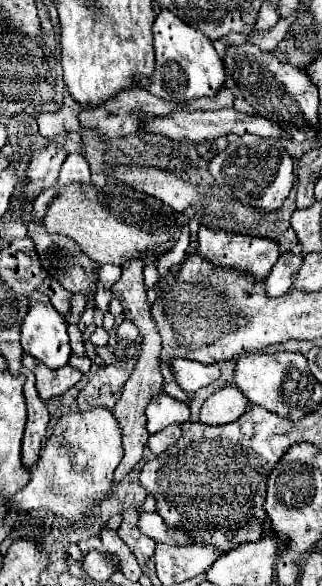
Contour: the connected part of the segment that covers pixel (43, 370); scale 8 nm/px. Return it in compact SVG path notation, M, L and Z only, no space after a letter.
M24 354L24 358L22 358L22 364L28 368L28 370L32 370L34 372L34 376L36 376L36 390L38 390L38 394L40 394L40 398L46 402L46 400L50 400L50 398L54 398L54 396L60 396L60 394L64 394L68 388L72 388L78 380L80 380L80 372L78 370L74 370L70 364L68 366L62 366L62 368L58 368L58 370L50 370L50 368L46 368L44 364L40 364L40 362L36 362L32 356L28 356L28 354Z

